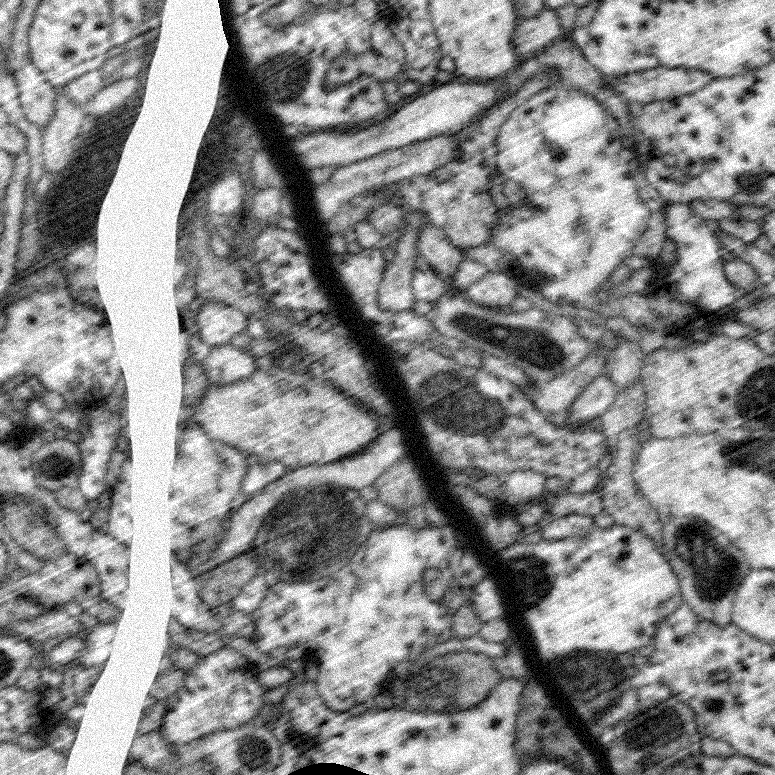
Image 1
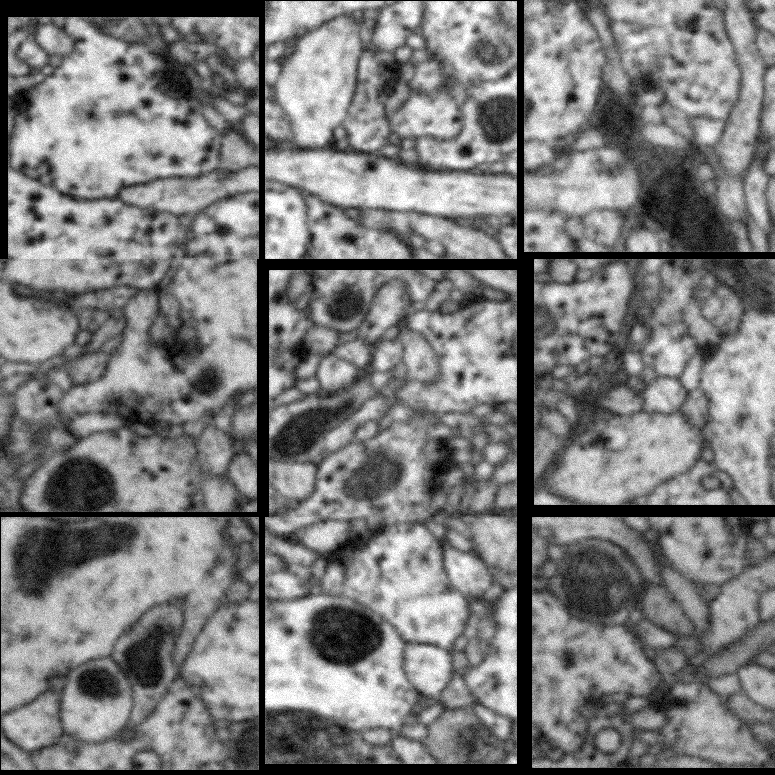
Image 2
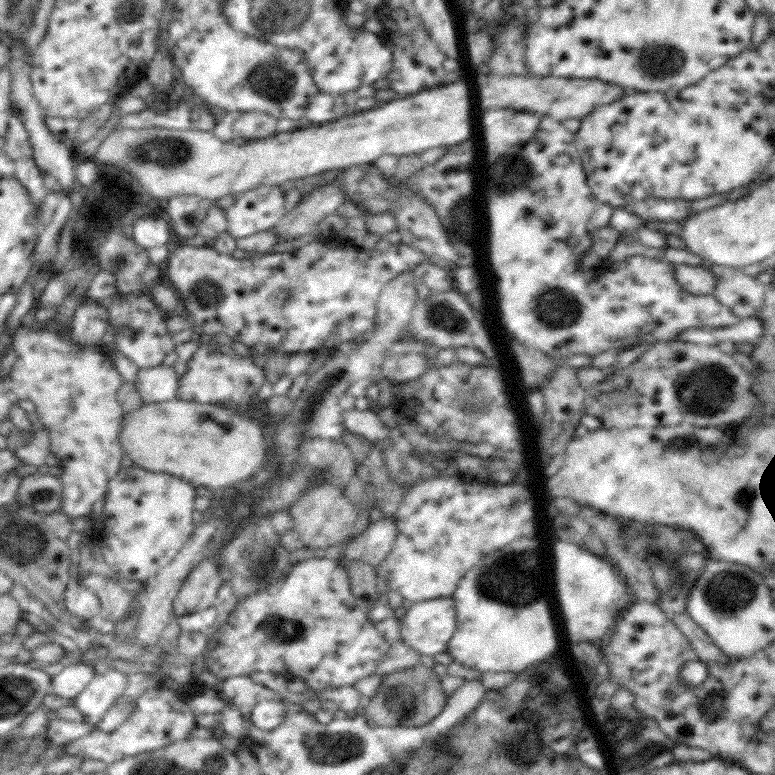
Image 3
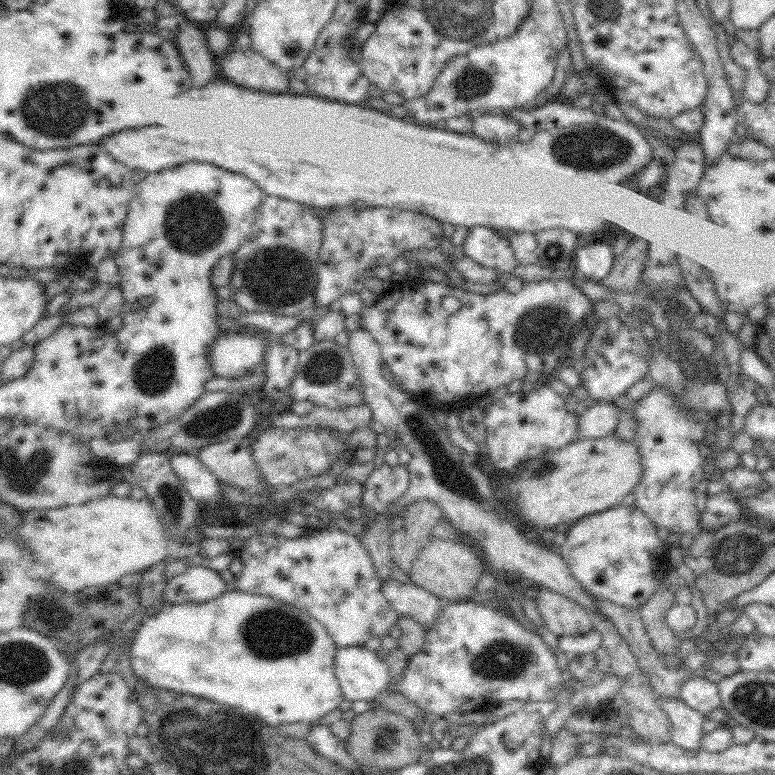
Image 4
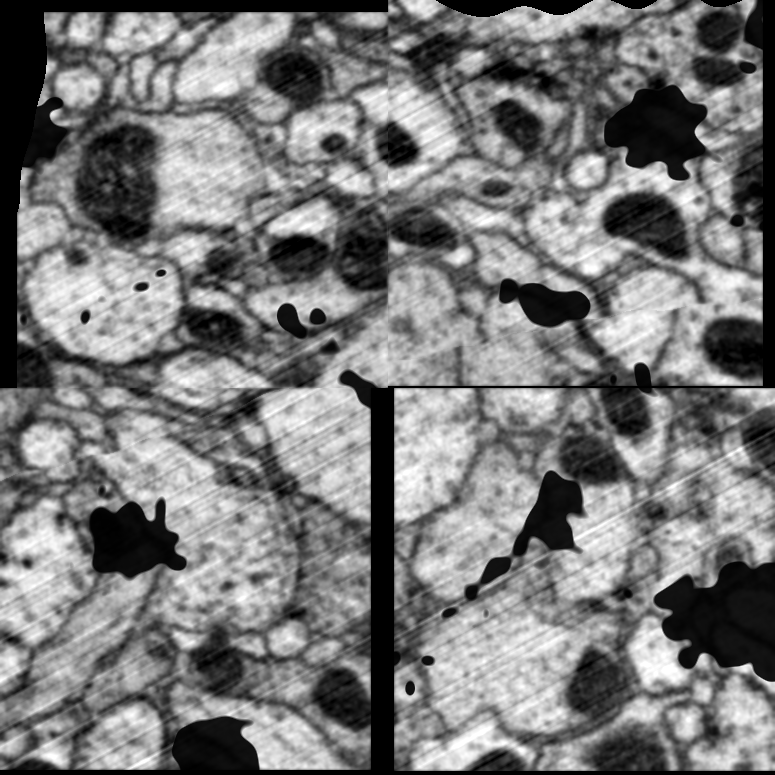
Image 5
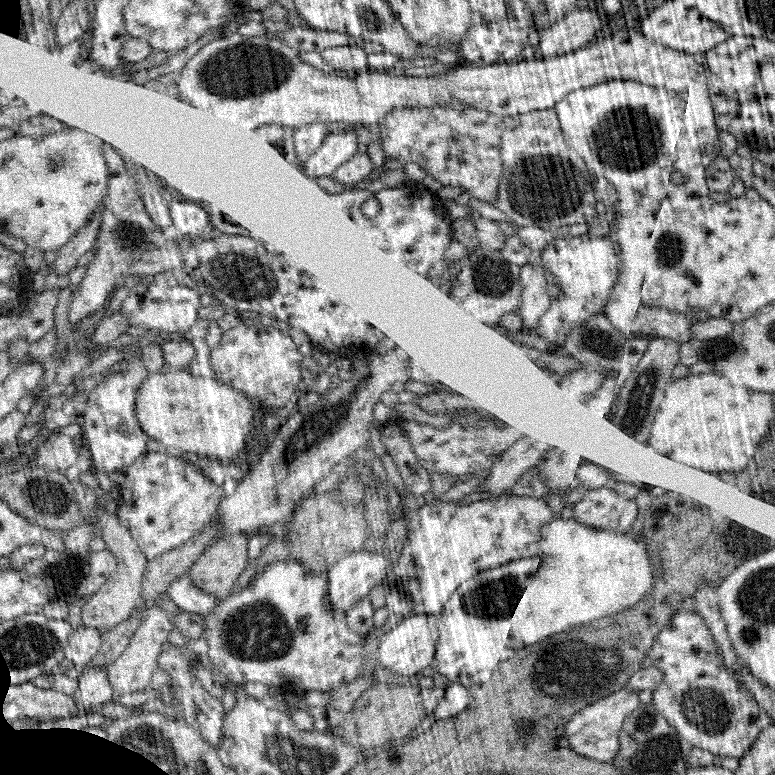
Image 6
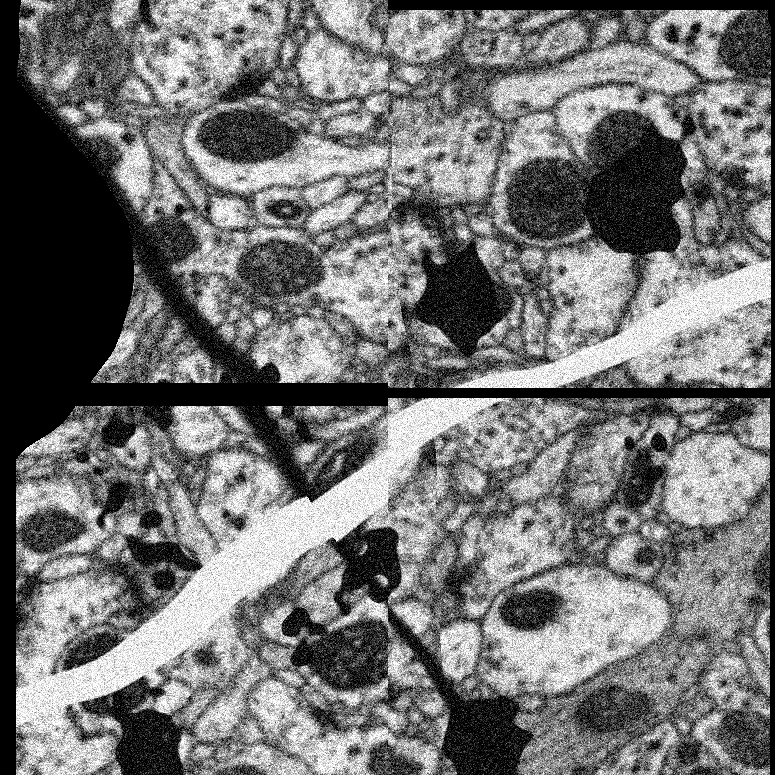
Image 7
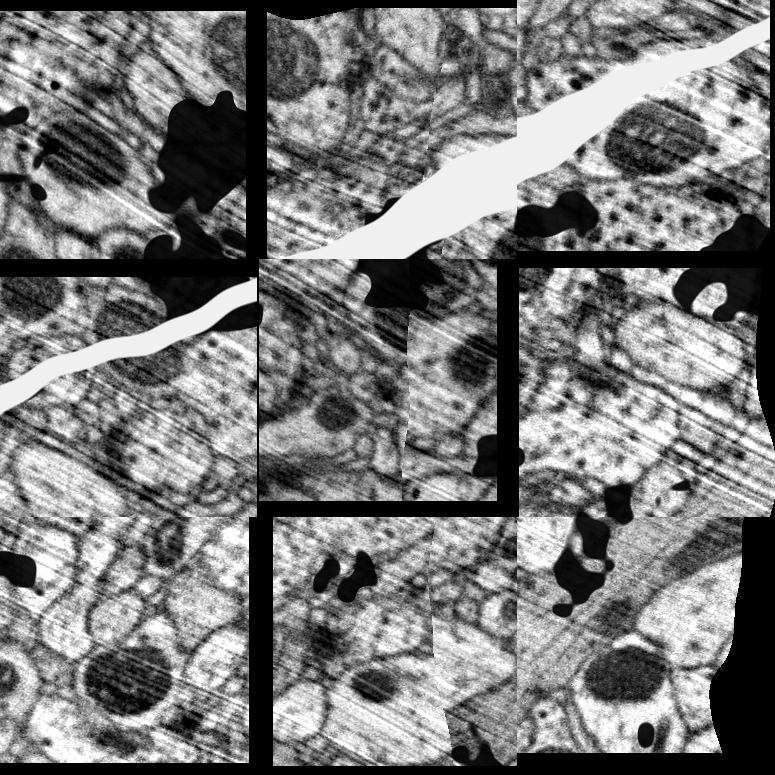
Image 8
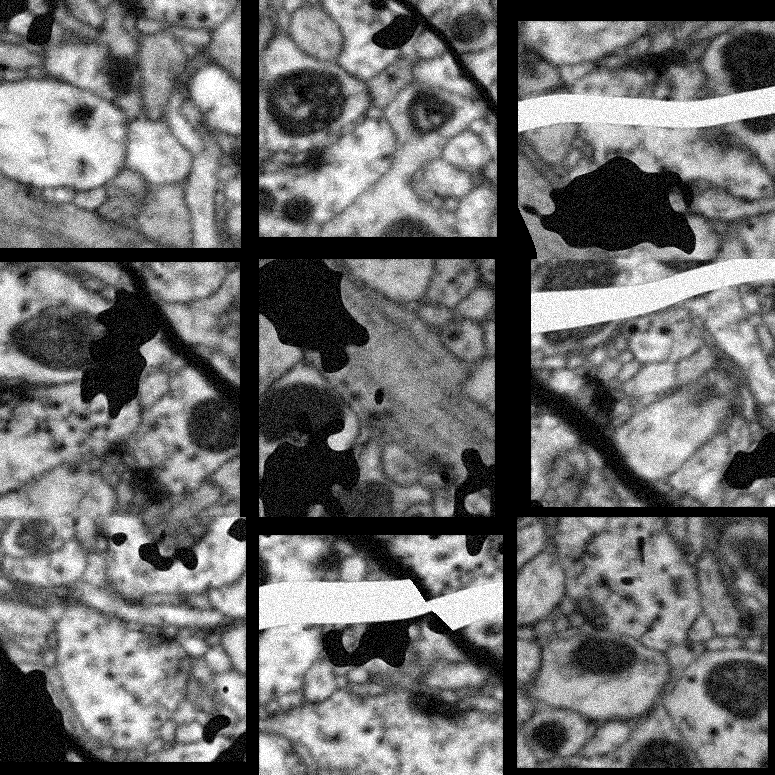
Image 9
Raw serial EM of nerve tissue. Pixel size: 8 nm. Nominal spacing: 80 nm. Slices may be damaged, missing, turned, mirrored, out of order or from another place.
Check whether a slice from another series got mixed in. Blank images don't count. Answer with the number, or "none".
5

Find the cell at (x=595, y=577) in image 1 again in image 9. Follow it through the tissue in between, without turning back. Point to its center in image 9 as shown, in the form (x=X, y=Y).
(x=39, y=133)

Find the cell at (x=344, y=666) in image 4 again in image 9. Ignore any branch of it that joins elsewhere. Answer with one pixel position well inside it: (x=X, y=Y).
(x=151, y=151)

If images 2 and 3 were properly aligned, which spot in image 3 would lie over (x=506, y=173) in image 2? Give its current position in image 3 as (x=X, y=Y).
(x=280, y=134)

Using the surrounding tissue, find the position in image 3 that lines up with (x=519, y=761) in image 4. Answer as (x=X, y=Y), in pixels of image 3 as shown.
(x=262, y=734)

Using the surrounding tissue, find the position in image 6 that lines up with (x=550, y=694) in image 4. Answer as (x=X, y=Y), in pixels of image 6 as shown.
(x=223, y=670)

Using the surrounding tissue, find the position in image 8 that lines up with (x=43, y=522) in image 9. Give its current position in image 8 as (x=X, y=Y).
(x=406, y=69)

